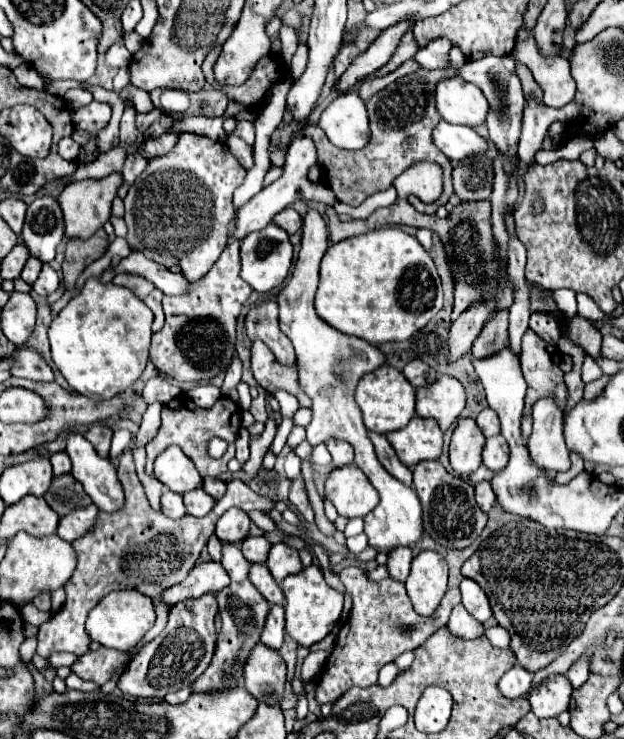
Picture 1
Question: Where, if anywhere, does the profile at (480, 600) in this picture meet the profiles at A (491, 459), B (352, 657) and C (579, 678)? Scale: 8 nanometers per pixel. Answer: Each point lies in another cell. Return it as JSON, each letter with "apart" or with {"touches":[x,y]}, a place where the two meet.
{"A":"apart","B":{"touches":[460,594]},"C":"apart"}

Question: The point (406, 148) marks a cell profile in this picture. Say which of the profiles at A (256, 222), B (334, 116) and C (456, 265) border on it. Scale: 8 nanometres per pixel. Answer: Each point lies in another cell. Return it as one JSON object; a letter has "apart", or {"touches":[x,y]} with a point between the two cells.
{"A":{"touches":[313,144]},"B":{"touches":[346,148]},"C":{"touches":[418,210]}}

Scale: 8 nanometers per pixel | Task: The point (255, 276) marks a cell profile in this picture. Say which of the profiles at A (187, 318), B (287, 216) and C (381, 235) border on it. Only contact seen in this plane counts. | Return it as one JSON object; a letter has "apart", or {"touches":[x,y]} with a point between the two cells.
{"A":{"touches":[240,268]},"B":{"touches":[280,228]},"C":"apart"}

